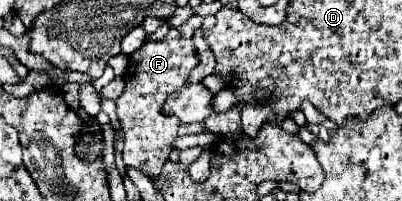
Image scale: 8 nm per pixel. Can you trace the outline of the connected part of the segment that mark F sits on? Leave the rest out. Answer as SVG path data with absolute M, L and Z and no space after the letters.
M191 16L185 24L171 28L165 40L161 42L145 42L137 52L131 54L129 66L123 74L127 86L125 92L115 100L117 116L121 128L125 132L125 148L123 162L129 168L143 172L149 180L157 178L163 164L167 162L173 142L177 138L177 130L181 122L173 116L161 114L161 106L167 96L177 92L187 84L187 76L199 64L193 46L193 32L203 24L201 16Z

